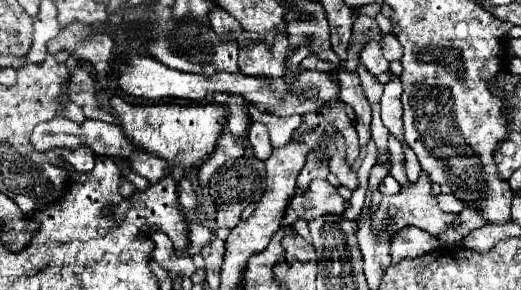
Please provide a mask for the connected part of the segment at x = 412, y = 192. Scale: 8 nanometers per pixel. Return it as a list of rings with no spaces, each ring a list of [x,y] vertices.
[[[420,171],[420,177],[416,183],[408,181],[406,185],[400,187],[400,193],[396,193],[392,197],[382,197],[380,209],[376,211],[376,217],[374,217],[374,229],[388,229],[390,233],[396,233],[398,229],[402,229],[406,225],[414,225],[432,235],[440,235],[440,233],[444,233],[444,229],[448,229],[448,225],[452,225],[452,221],[456,221],[456,217],[458,215],[442,213],[438,209],[436,197],[432,197],[432,181],[426,171]]]

